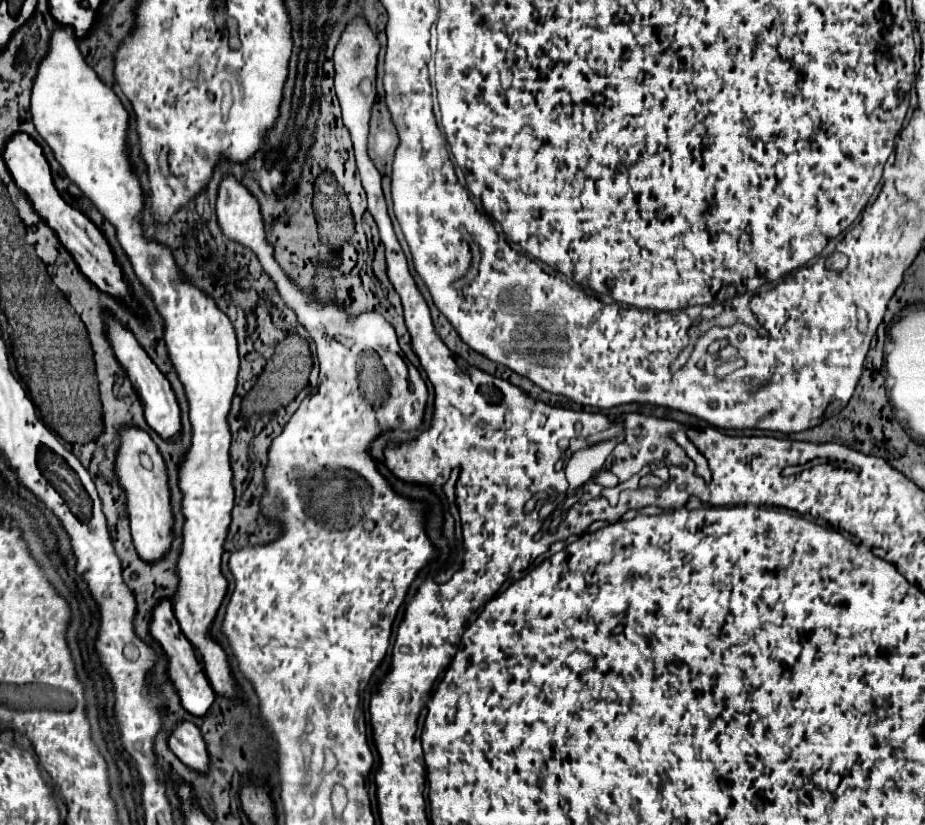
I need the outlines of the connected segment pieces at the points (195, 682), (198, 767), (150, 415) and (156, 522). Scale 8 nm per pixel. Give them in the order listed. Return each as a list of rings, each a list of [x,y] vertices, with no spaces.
[[[161,600],[159,606],[155,606],[153,620],[151,620],[151,634],[161,644],[161,648],[165,650],[165,654],[169,658],[169,678],[171,678],[173,686],[179,692],[183,708],[193,716],[207,716],[207,712],[211,710],[211,706],[215,702],[215,692],[213,692],[211,684],[209,684],[209,680],[207,680],[207,676],[203,672],[201,662],[195,658],[191,642],[183,636],[177,620],[173,616],[169,600]]]
[[[179,722],[173,734],[169,736],[167,744],[185,766],[201,774],[209,772],[211,760],[205,748],[205,740],[193,722]]]
[[[105,314],[105,326],[107,326],[107,338],[111,340],[117,360],[119,364],[123,364],[125,372],[129,374],[129,380],[145,408],[145,420],[149,424],[149,428],[153,432],[157,432],[163,440],[175,440],[181,436],[181,410],[179,404],[175,400],[175,394],[171,390],[171,384],[167,382],[167,378],[159,372],[159,368],[149,360],[149,356],[143,352],[143,348],[139,348],[137,340],[131,336],[131,332],[127,332],[111,314]]]
[[[123,428],[119,454],[115,460],[115,472],[119,476],[121,488],[127,492],[127,506],[129,506],[129,520],[131,520],[131,536],[141,560],[155,564],[167,556],[173,544],[173,512],[171,512],[171,492],[169,492],[169,478],[167,466],[157,450],[155,442],[149,438],[147,432],[141,428]]]

